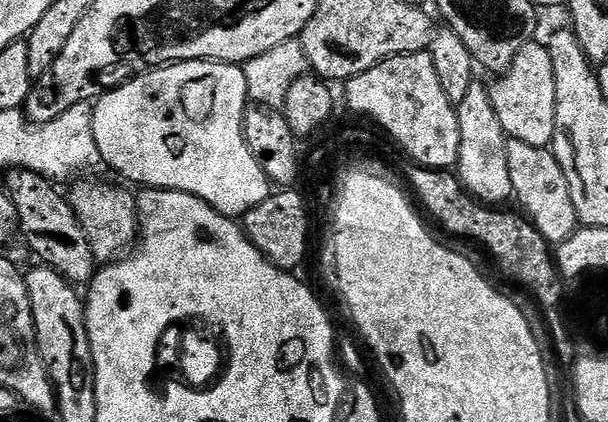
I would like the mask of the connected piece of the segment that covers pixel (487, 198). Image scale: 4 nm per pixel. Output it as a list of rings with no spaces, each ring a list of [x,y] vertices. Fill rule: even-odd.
[[[480,80],[470,84],[466,97],[456,106],[458,116],[458,132],[460,147],[455,169],[458,171],[460,183],[468,193],[485,204],[504,204],[507,198],[513,197],[510,184],[510,164],[506,164],[506,148],[508,135],[504,133],[498,120],[498,112],[494,112],[494,104],[490,100],[490,89],[483,86]]]

